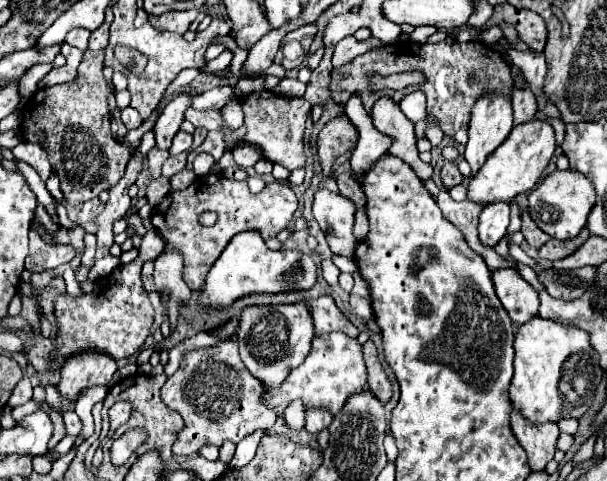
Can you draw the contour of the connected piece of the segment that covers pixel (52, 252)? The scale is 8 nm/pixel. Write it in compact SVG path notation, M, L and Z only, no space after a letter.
M29 232L29 255L25 261L25 269L32 274L55 268L70 262L77 255L71 245L50 245L43 242L37 232Z

